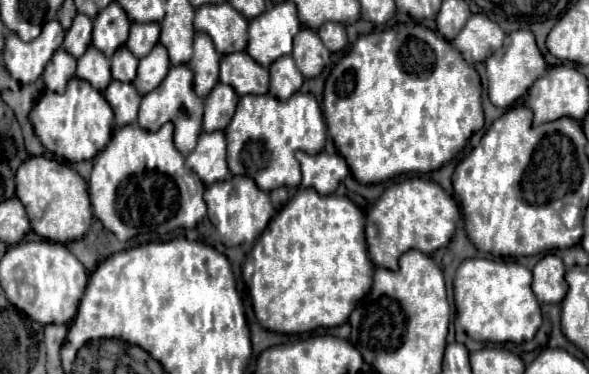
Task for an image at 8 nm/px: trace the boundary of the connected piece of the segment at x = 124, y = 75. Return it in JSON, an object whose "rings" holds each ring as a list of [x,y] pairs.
{"rings":[[[120,47],[110,59],[110,73],[112,79],[116,81],[132,83],[136,77],[136,67],[138,67],[138,59],[128,51],[128,47]]]}

